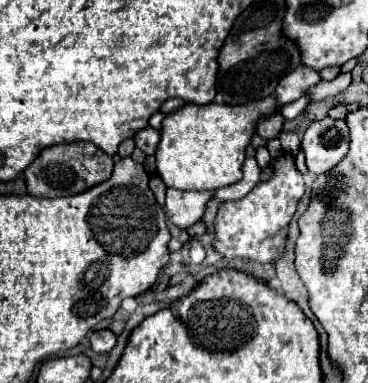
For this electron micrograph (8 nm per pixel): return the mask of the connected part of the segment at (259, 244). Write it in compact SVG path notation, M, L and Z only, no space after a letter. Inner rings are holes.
M285 152L273 164L273 174L269 180L259 182L245 198L237 202L223 202L219 206L213 230L213 250L225 258L249 258L259 264L275 262L285 252L289 222L303 194L303 174L297 170L295 158Z

